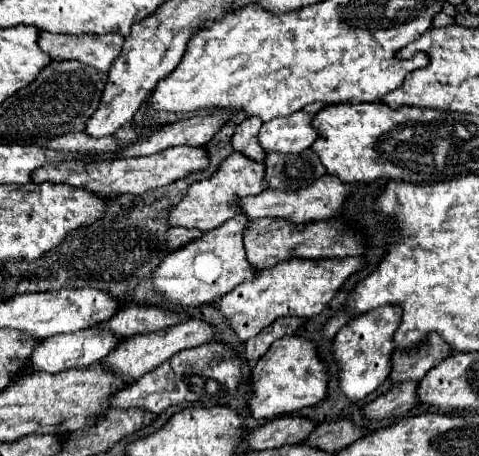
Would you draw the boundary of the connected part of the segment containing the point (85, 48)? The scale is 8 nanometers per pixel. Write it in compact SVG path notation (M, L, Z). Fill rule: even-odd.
M40 33L40 47L52 59L74 59L96 67L98 71L108 71L114 59L120 55L124 39L118 33L108 35L50 35Z

